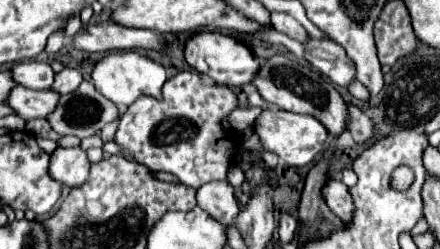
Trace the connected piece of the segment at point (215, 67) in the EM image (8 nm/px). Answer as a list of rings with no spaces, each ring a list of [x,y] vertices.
[[[198,32],[186,42],[186,62],[200,74],[206,74],[216,84],[224,86],[246,86],[256,78],[260,60],[250,52],[248,46],[220,32]]]

